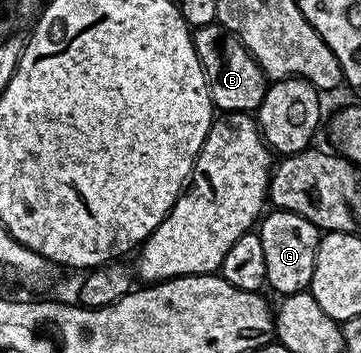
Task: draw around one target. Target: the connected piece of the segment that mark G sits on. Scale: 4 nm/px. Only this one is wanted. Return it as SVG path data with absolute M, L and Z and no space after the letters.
M272 208L259 219L258 233L266 255L267 285L273 286L280 296L307 291L314 276L314 260L322 237L320 229L294 212Z

